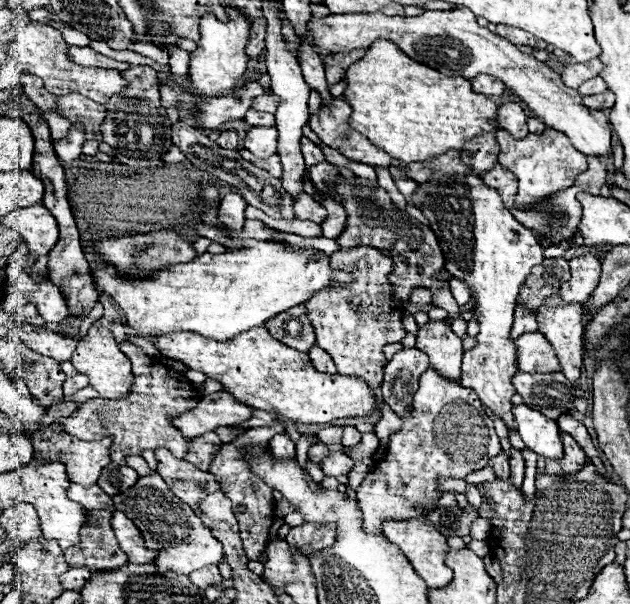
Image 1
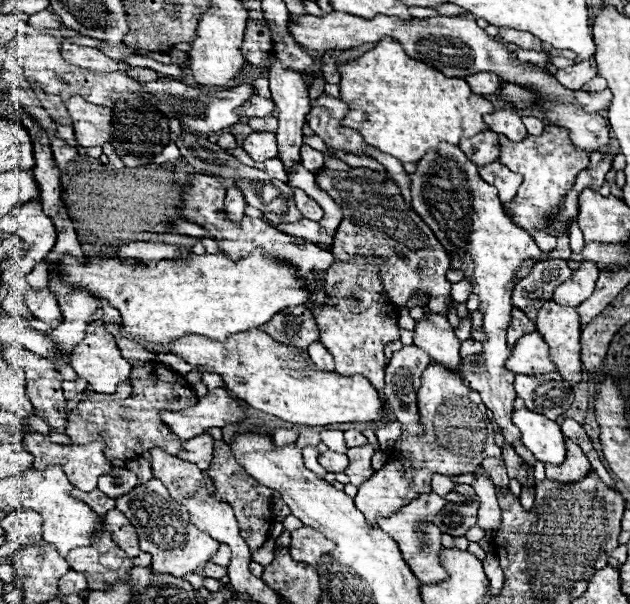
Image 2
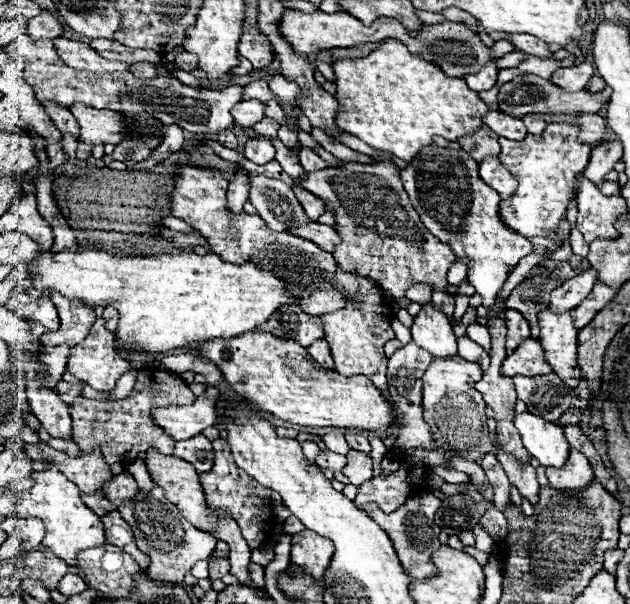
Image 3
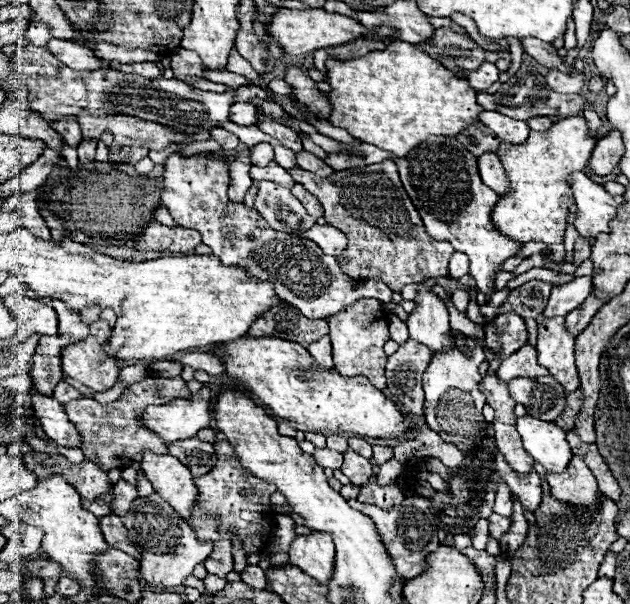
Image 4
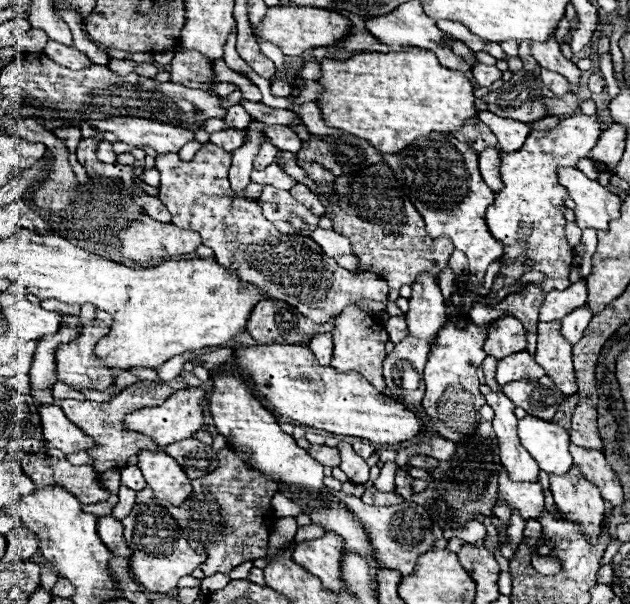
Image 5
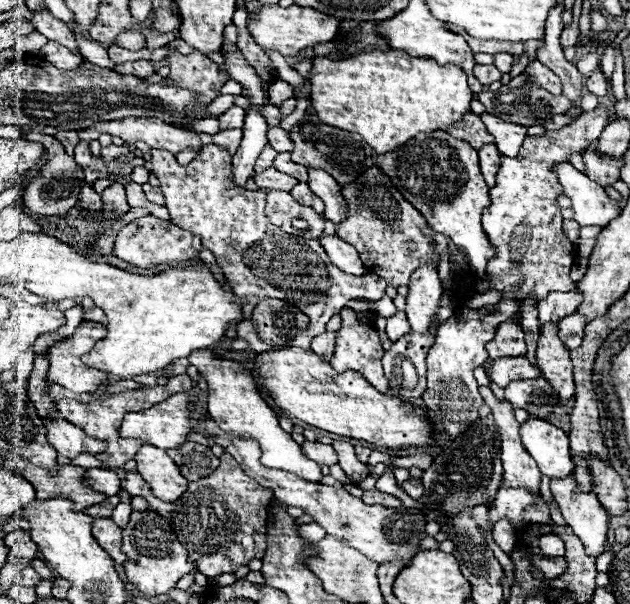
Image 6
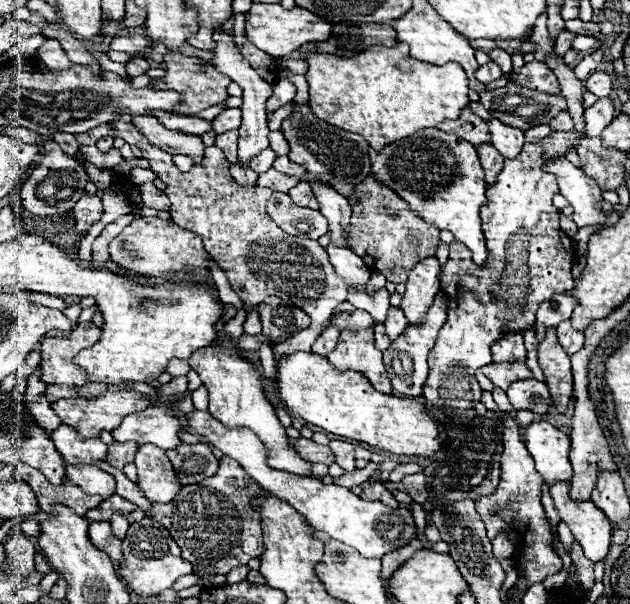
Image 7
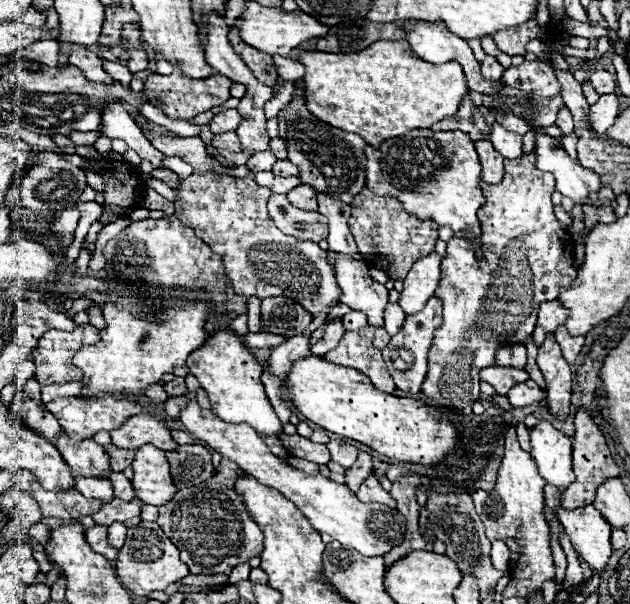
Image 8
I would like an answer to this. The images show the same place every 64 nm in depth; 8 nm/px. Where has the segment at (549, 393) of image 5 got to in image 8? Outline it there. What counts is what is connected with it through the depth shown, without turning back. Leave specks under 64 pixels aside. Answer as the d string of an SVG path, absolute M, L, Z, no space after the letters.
M522 382L522 384L516 384L508 394L506 394L508 402L514 406L514 408L524 408L524 406L530 406L534 402L540 402L540 406L544 406L544 392L532 382Z

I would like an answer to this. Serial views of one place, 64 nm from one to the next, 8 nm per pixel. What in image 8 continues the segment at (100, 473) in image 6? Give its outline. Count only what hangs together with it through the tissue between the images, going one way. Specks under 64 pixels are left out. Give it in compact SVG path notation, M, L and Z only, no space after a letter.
M76 476L76 490L82 492L86 498L98 498L98 500L112 500L114 492L112 492L112 484L106 478L84 478L84 476Z

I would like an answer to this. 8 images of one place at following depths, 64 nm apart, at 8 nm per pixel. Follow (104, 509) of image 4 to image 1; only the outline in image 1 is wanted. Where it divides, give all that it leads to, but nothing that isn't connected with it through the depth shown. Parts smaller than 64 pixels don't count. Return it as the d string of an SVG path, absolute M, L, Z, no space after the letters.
M72 484L68 488L68 498L82 504L84 508L112 508L112 498L102 492L98 486L92 488L82 488L80 484Z

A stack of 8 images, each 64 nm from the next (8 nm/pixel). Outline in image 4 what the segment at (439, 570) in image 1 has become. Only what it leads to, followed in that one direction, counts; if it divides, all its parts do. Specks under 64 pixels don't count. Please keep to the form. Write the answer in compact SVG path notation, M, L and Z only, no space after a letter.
M350 498L350 506L364 512L374 522L374 526L376 526L376 530L378 530L378 534L390 554L392 566L402 578L416 578L418 574L422 574L426 568L424 558L440 546L440 540L436 536L438 528L434 524L434 516L430 514L430 504L432 502L426 498L406 498L404 504L394 506L390 510L384 510L380 506L362 504L356 498Z

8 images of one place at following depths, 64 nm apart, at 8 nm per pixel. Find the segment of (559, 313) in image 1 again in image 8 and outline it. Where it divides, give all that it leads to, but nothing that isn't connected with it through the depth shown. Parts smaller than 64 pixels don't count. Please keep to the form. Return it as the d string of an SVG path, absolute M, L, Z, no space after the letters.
M548 334L544 344L538 350L538 366L546 380L546 408L558 420L566 420L570 414L570 396L572 396L572 370L570 364L562 358L560 346L554 340L554 334Z

